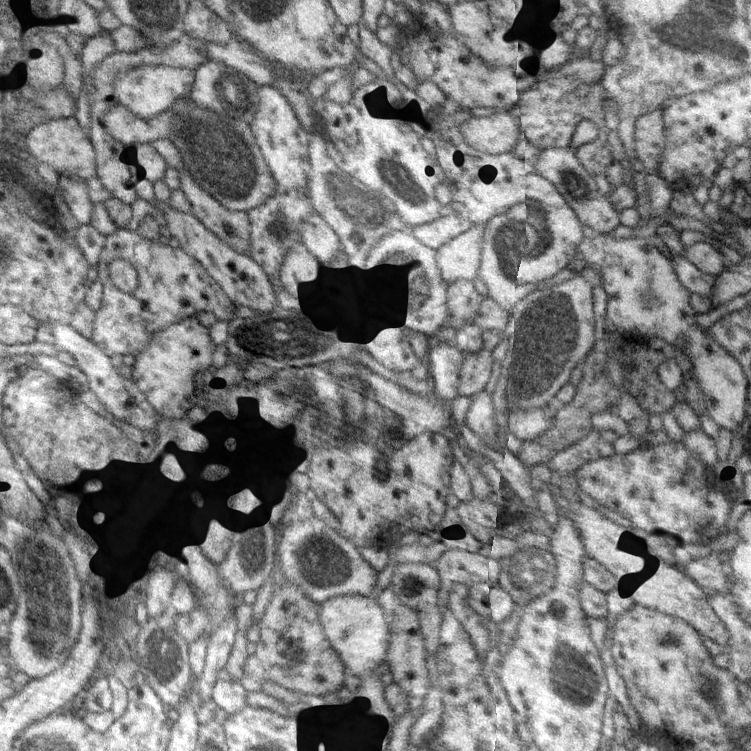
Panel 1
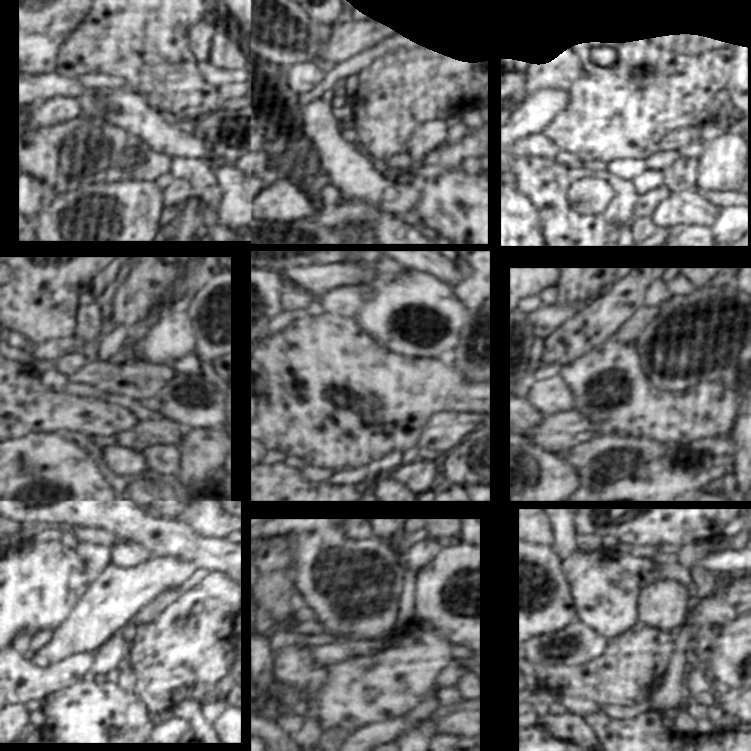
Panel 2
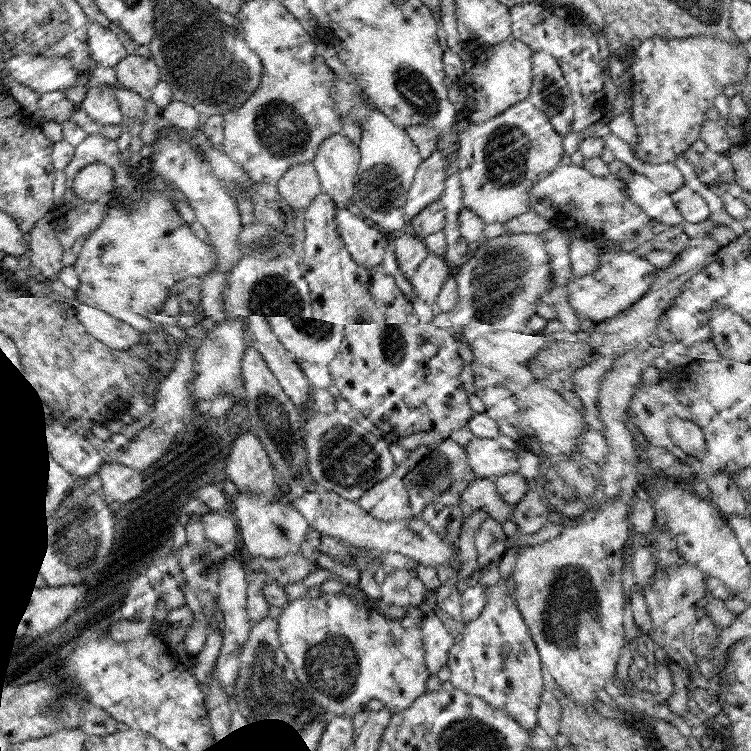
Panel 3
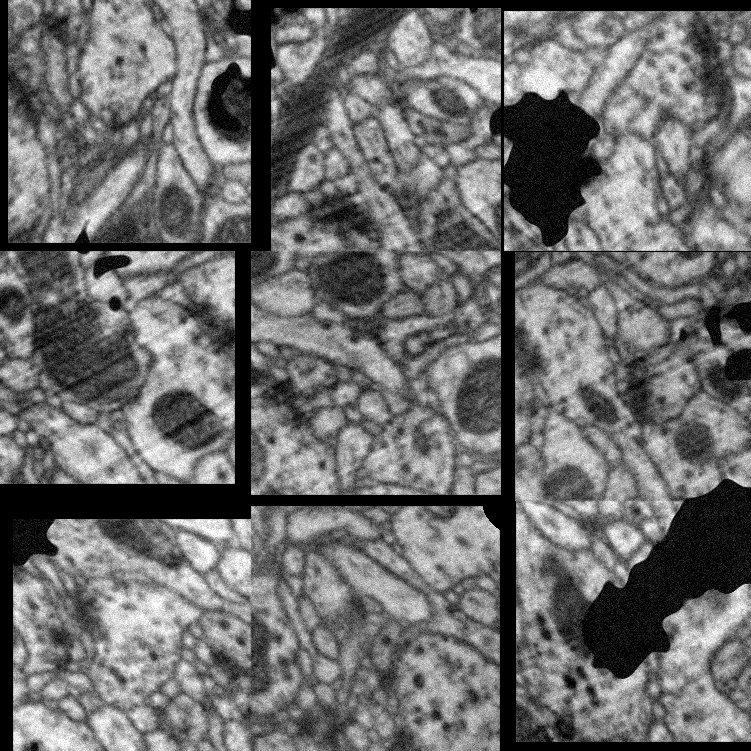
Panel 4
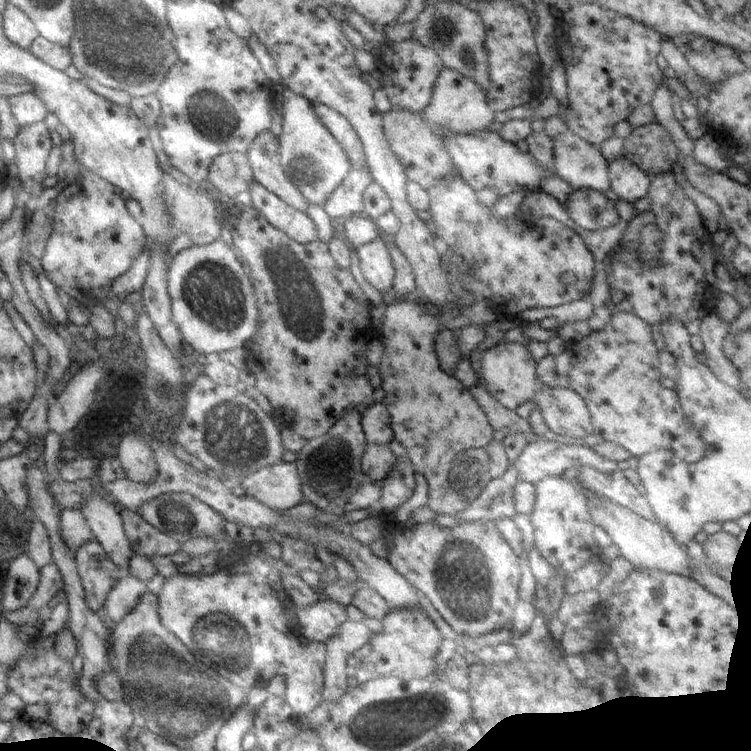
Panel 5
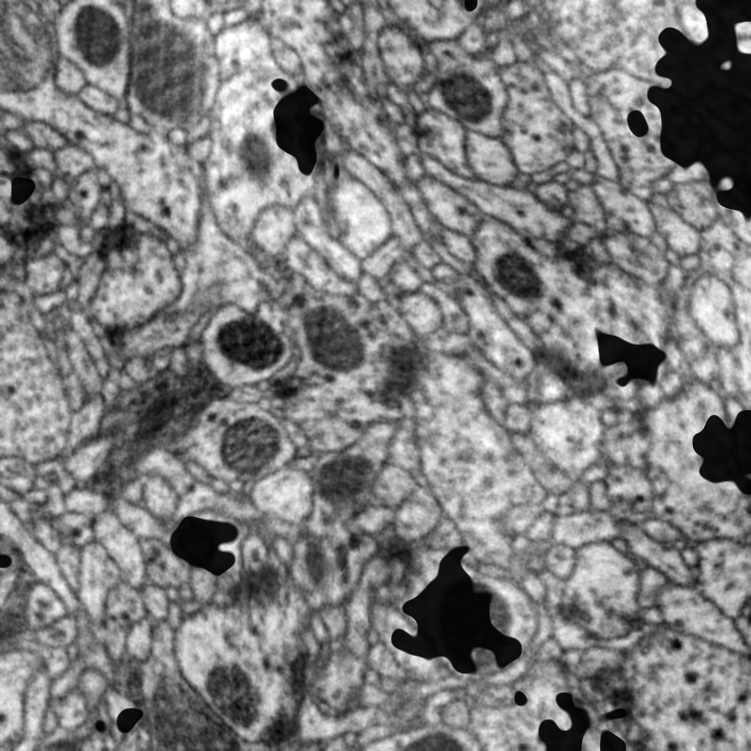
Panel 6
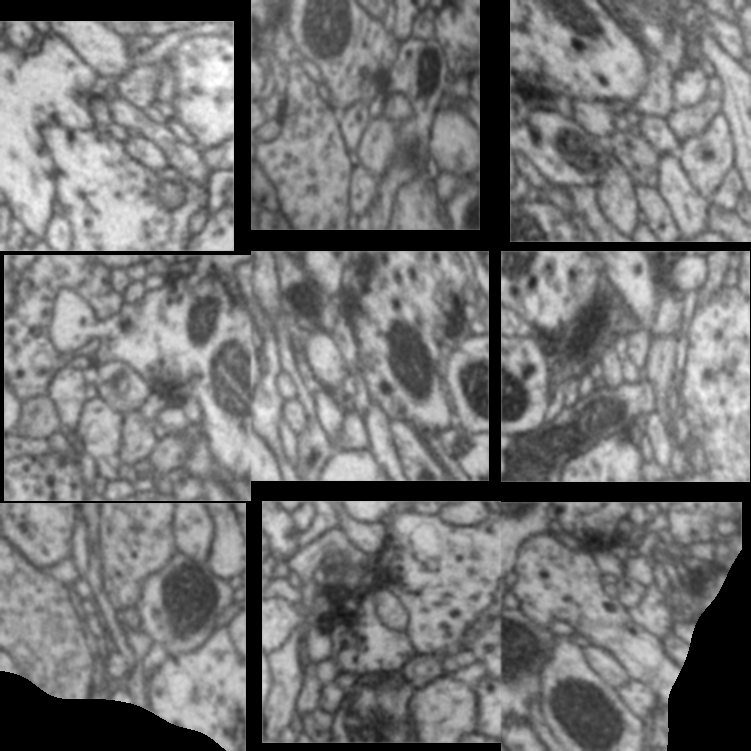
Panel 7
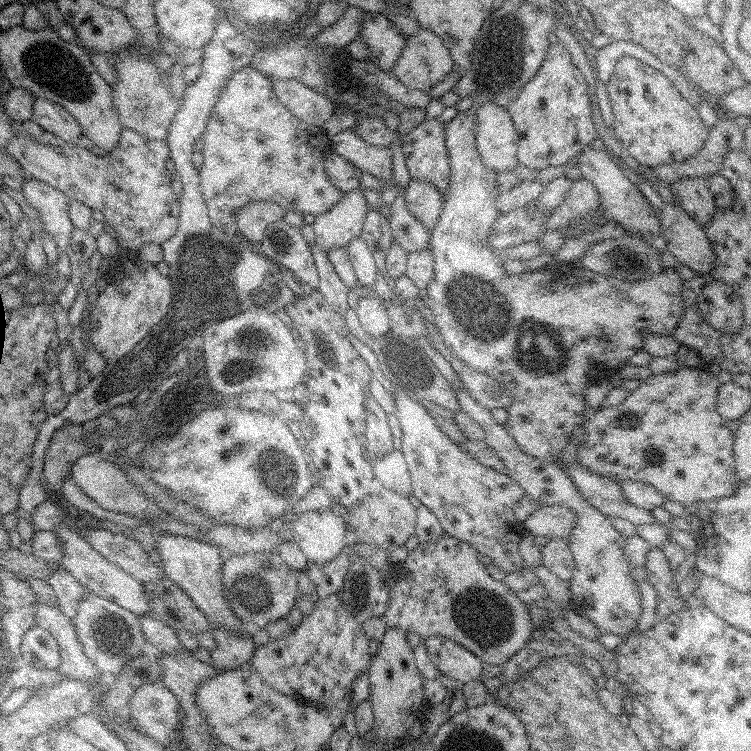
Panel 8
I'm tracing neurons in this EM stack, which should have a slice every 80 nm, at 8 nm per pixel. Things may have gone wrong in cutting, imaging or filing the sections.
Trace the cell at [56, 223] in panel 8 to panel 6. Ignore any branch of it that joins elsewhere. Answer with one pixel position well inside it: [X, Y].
[72, 160]

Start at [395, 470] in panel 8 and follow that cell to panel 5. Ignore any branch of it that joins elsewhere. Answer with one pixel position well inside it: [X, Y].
[376, 423]

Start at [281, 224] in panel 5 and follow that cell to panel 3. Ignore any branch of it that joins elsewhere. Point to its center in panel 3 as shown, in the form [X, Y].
[367, 247]

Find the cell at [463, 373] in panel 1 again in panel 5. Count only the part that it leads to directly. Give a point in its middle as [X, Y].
[375, 257]

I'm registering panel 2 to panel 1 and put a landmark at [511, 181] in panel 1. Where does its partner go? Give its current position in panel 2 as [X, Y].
[598, 611]

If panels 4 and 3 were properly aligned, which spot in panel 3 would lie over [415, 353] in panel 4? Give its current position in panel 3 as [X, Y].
[484, 546]

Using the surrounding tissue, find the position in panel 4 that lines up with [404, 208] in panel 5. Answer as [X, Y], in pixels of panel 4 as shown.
[665, 511]

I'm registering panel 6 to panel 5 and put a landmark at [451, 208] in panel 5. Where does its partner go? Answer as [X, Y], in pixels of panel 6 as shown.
[504, 259]

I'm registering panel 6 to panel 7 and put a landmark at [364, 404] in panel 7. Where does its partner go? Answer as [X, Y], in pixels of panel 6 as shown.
[369, 294]

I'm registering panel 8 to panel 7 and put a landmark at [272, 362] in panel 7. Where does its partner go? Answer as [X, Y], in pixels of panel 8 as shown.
[419, 303]

